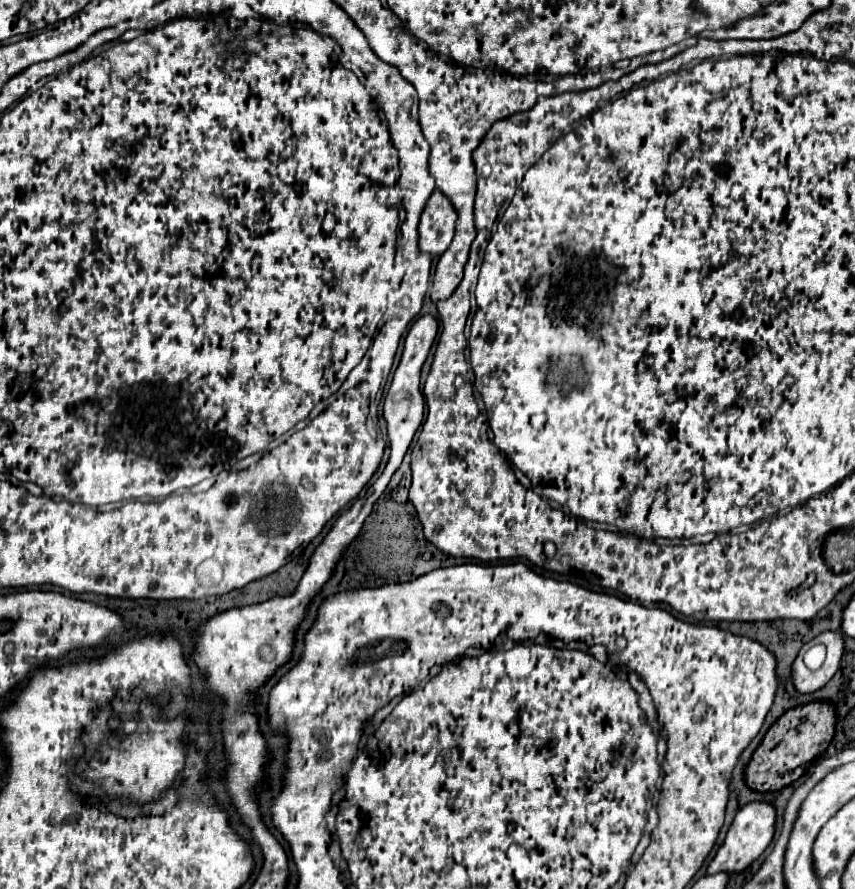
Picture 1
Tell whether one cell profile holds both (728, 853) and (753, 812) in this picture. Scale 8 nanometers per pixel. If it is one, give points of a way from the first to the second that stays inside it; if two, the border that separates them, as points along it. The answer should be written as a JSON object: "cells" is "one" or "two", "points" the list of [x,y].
{"cells":"one","points":[[732,837]]}

